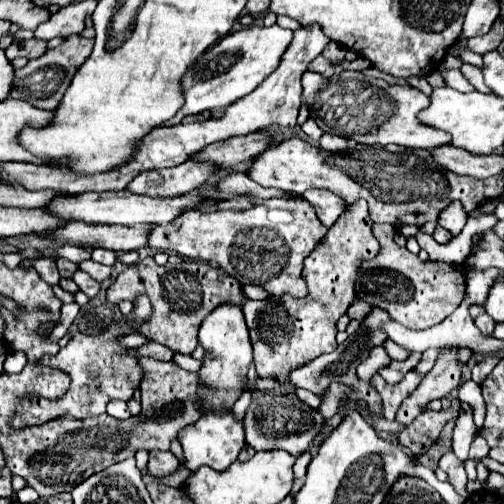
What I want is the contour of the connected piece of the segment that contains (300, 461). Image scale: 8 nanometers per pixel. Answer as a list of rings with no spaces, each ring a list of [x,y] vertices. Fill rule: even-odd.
[[[308,449],[307,451],[305,451],[305,453],[302,453],[295,461],[295,464],[293,466],[294,483],[291,494],[299,492],[299,490],[305,483],[307,467],[312,459],[311,452],[312,450]]]

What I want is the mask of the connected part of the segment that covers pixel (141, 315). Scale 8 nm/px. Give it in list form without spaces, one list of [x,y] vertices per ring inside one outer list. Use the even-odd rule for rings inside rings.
[[[139,297],[137,303],[135,303],[135,309],[127,317],[123,317],[121,325],[117,323],[117,325],[105,329],[101,335],[95,335],[95,337],[79,333],[79,335],[71,337],[71,341],[65,347],[61,347],[61,351],[55,357],[47,357],[47,355],[41,357],[39,363],[69,373],[71,389],[65,393],[63,399],[57,399],[57,401],[45,401],[45,399],[39,399],[39,397],[23,401],[17,407],[17,415],[13,419],[13,427],[39,425],[39,423],[55,419],[59,415],[71,415],[71,417],[77,417],[77,419],[85,419],[85,417],[93,417],[93,415],[105,413],[105,405],[111,399],[123,399],[123,401],[131,399],[135,387],[139,385],[139,381],[143,377],[143,371],[137,365],[137,359],[127,357],[123,353],[125,349],[121,345],[117,345],[115,341],[123,333],[133,331],[133,323],[135,321],[145,321],[149,315],[151,315],[151,305],[149,305],[147,297]]]

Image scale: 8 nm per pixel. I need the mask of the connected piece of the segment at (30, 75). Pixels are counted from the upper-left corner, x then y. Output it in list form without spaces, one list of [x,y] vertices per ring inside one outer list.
[[[73,33],[71,37],[63,39],[61,45],[57,45],[53,49],[47,49],[47,53],[43,53],[43,57],[31,59],[23,69],[17,69],[9,95],[13,99],[25,99],[33,107],[39,107],[39,109],[49,109],[49,111],[55,109],[59,99],[63,97],[65,89],[69,87],[77,67],[91,55],[92,48],[93,41],[91,39],[83,37],[81,33]]]

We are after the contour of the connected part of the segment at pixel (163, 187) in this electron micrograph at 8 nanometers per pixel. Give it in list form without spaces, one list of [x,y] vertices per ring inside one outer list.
[[[185,161],[177,167],[139,173],[139,177],[135,177],[125,191],[145,197],[177,197],[179,193],[189,193],[197,189],[215,171],[217,167],[211,163]]]

